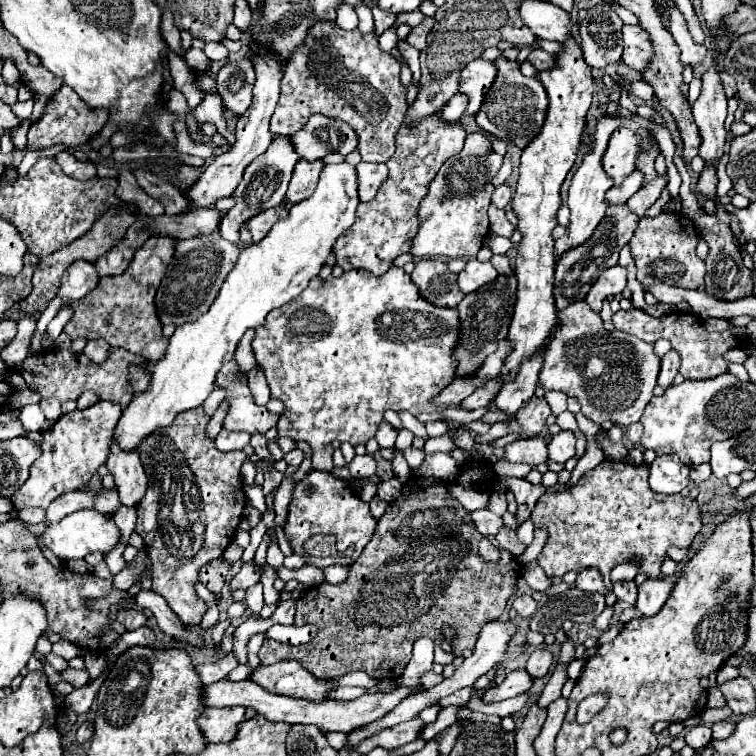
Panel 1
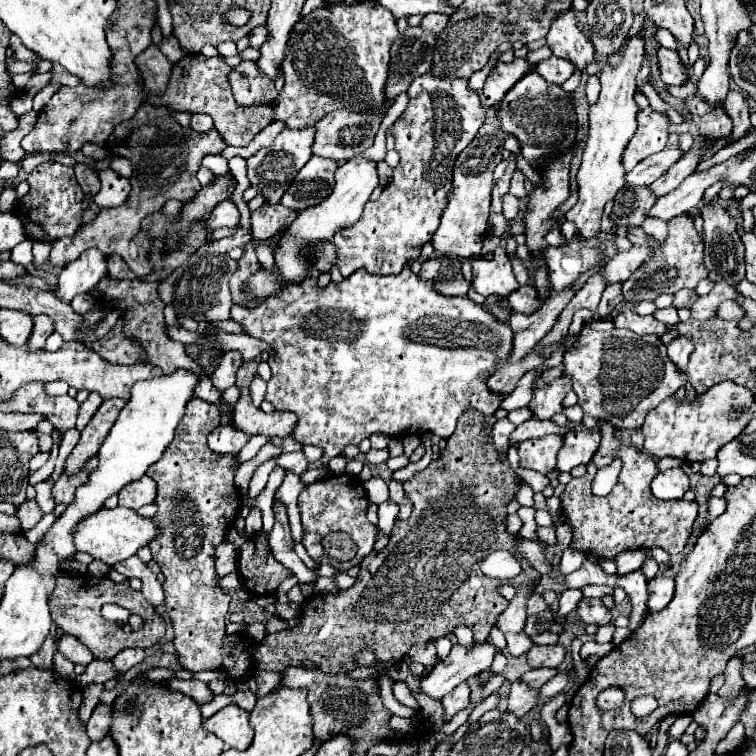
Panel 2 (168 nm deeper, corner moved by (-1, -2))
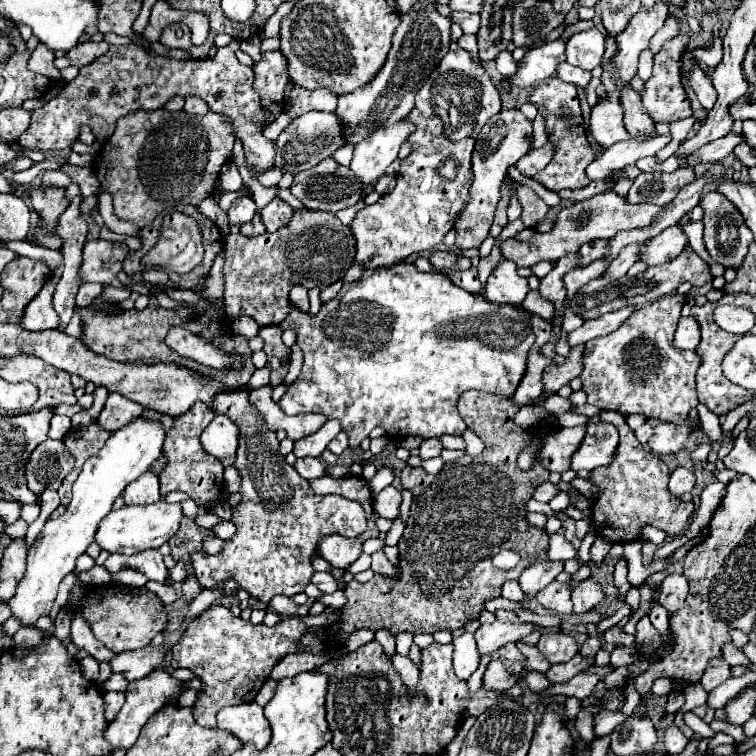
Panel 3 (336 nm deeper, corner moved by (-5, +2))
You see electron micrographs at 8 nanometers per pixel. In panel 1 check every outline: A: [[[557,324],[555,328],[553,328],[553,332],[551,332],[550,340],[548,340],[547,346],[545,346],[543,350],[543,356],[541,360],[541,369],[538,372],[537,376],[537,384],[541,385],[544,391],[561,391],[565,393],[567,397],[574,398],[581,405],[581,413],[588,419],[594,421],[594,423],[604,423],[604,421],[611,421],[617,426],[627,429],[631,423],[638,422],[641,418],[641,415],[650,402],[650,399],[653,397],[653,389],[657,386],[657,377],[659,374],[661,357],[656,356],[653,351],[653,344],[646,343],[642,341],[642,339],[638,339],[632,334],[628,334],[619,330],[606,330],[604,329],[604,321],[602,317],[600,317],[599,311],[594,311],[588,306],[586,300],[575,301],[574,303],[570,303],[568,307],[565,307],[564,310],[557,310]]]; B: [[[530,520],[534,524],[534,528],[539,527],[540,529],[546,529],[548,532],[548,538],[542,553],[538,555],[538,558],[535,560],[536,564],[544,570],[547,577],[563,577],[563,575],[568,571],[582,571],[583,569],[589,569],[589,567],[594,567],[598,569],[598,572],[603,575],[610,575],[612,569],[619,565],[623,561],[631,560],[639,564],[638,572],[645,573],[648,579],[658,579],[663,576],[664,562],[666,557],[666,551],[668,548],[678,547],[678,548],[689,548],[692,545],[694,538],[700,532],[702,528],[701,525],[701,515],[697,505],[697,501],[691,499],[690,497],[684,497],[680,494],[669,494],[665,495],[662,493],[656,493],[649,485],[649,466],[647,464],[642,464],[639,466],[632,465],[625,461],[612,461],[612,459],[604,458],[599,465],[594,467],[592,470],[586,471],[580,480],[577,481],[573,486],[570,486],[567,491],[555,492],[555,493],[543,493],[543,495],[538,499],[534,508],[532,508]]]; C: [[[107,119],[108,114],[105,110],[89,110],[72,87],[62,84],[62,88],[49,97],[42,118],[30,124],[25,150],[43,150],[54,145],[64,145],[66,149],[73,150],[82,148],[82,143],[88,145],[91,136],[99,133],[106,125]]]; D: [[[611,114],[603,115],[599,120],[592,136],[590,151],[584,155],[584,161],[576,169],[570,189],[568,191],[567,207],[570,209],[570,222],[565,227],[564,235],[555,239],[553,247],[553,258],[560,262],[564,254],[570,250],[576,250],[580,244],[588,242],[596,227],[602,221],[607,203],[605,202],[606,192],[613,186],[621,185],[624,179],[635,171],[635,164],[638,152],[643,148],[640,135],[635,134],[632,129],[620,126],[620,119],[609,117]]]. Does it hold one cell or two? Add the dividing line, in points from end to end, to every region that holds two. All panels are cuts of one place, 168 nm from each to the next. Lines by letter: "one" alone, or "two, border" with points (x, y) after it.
A: one
B: one
C: one
D: two, border (621, 126), (618, 126), (609, 136), (600, 160), (604, 173), (613, 185)

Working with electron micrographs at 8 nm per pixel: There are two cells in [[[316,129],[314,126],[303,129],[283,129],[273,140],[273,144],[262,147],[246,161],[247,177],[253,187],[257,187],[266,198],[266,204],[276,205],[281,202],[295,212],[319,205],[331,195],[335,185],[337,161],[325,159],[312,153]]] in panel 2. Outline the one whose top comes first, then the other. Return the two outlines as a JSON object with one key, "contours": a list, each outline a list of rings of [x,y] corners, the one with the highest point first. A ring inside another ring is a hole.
{"contours":[[[[314,126],[303,127],[303,129],[286,128],[277,135],[272,145],[262,147],[247,159],[247,177],[251,182],[250,184],[253,187],[257,187],[266,198],[266,204],[276,205],[276,203],[280,202],[281,196],[293,183],[297,173],[311,159],[315,137],[316,129]]],[[[313,154],[281,196],[281,204],[295,212],[319,205],[333,192],[337,163]]]]}

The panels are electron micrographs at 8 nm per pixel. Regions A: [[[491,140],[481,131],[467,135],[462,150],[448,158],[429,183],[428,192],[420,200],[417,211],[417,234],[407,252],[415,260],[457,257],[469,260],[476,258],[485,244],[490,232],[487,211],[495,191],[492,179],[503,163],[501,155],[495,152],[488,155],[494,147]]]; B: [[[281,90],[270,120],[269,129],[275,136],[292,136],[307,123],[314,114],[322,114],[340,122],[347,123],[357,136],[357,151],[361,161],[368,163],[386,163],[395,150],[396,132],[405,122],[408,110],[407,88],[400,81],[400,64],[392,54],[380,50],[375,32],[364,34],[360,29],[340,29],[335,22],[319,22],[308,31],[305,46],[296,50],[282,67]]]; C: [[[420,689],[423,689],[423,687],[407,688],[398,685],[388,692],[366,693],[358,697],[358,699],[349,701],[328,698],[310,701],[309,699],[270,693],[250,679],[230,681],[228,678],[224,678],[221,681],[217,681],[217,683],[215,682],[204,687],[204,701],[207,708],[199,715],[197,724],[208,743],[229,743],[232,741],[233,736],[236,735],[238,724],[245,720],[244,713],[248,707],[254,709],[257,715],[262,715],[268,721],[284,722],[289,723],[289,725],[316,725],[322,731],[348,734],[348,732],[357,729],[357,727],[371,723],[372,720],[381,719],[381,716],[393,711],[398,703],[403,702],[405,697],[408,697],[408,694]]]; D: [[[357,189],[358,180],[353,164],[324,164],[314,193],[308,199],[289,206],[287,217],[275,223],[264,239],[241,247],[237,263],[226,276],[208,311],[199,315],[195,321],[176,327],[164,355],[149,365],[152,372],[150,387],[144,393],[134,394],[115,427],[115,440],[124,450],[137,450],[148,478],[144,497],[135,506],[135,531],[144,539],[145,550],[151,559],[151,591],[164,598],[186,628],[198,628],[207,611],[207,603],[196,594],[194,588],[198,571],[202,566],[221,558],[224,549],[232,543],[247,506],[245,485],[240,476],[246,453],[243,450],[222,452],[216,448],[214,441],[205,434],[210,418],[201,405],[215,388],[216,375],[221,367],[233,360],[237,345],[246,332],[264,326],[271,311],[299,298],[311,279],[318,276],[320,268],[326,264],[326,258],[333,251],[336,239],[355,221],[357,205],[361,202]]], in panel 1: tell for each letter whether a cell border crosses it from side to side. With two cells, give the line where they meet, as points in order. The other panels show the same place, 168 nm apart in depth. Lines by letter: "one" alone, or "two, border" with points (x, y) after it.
A: one
B: one
C: two, border (207, 707), (241, 705), (245, 708)
D: two, border (200, 407), (182, 410), (167, 426), (157, 428), (148, 434), (137, 445), (137, 449)

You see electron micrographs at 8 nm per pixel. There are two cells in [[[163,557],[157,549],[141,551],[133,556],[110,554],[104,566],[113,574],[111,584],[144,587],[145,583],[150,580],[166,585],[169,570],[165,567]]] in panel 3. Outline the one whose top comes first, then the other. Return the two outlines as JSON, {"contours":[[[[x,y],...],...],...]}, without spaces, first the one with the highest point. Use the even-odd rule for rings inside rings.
{"contours":[[[[157,549],[141,551],[133,556],[122,556],[122,554],[110,554],[105,560],[104,566],[111,574],[118,571],[132,570],[143,573],[150,581],[158,581],[165,584],[168,568],[164,564],[164,556]]],[[[124,570],[113,574],[111,584],[126,584],[134,587],[144,587],[148,582],[141,572]]]]}

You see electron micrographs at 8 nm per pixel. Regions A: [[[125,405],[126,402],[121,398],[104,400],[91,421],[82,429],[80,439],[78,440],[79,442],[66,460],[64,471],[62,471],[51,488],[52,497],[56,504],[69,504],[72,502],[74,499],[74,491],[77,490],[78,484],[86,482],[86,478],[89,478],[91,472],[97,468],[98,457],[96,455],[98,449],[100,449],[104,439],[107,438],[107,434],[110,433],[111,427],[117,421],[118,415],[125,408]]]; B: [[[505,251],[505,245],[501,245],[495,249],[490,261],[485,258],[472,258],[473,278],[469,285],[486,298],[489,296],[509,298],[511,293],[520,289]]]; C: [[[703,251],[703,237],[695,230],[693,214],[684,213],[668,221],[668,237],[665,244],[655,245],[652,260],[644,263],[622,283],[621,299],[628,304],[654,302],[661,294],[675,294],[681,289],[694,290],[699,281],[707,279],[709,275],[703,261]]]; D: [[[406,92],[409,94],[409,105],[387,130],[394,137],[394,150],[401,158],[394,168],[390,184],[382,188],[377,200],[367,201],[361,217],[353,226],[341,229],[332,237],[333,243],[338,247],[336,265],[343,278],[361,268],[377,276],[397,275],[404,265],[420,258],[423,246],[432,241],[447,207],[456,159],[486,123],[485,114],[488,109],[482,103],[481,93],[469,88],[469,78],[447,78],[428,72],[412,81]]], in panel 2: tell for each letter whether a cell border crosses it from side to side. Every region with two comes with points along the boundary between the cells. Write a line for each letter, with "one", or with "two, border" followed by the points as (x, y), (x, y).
A: two, border (95, 456), (93, 455), (77, 472), (64, 471)
B: one
C: one
D: one

